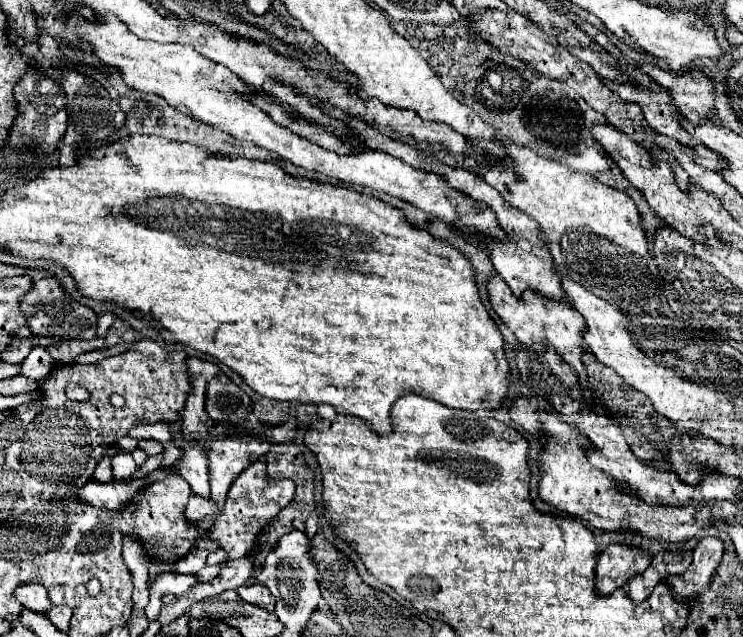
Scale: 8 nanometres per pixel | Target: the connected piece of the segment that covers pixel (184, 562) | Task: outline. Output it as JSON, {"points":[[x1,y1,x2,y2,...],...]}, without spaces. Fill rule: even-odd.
{"points":[[193,552,193,554,187,554,183,556,177,564,175,564,175,570,177,572,183,572,183,574,191,574,191,572,197,572,205,566,205,558,207,558,209,552]]}

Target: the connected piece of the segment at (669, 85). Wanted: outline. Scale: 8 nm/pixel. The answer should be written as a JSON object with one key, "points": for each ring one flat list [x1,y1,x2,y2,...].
{"points":[[653,64,637,66,671,94,671,106,675,106,683,118,691,120,693,124,697,124,701,118,713,118,715,92,711,80,703,72,673,72]]}

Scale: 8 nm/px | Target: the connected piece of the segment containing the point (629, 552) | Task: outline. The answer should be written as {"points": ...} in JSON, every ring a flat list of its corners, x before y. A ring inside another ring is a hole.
{"points":[[609,544,607,550,599,556,595,566,595,588,599,596,609,596,615,590,623,588,631,576,643,574,651,558,647,552,633,546]]}

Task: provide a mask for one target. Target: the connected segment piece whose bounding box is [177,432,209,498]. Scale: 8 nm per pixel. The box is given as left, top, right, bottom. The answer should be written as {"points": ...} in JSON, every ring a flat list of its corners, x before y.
{"points":[[177,432,177,442,183,444,183,460,179,464,179,474,191,484,193,494,201,498,209,498,209,472,207,472,207,456,203,456,203,450,197,442,187,442,181,438,181,432]]}

